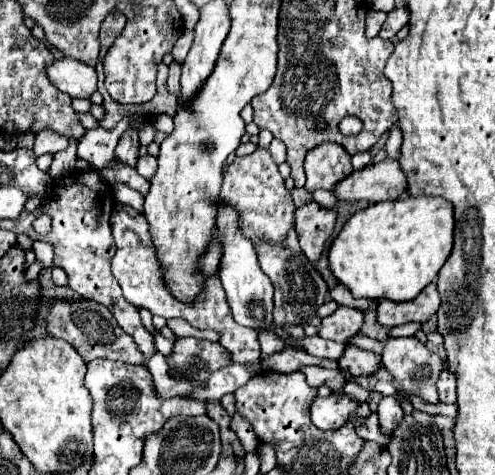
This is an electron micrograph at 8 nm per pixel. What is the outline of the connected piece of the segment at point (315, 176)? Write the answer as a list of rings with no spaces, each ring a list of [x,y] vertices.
[[[323,142],[319,148],[313,148],[307,152],[305,158],[305,172],[307,172],[307,192],[315,192],[319,188],[323,190],[335,190],[335,186],[353,172],[351,158],[339,144]]]

